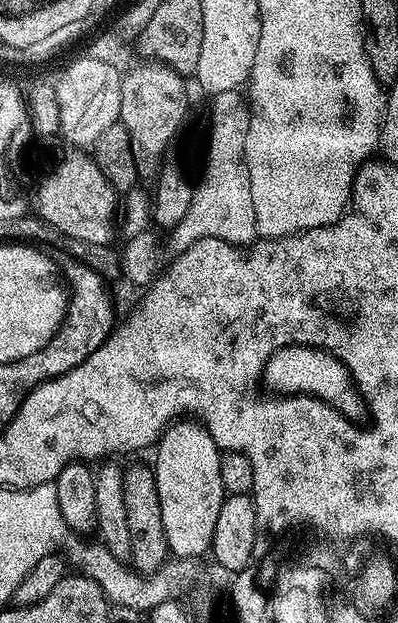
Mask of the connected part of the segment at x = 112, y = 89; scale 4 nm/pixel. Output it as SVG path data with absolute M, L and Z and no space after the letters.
M88 56L77 59L55 82L57 104L61 104L59 134L67 137L72 147L94 147L101 132L119 122L122 87L123 74L120 68Z

